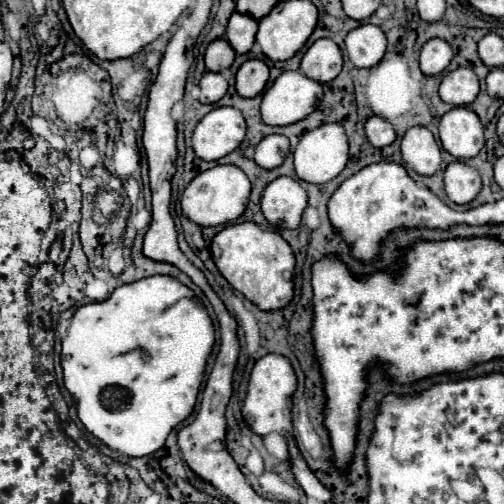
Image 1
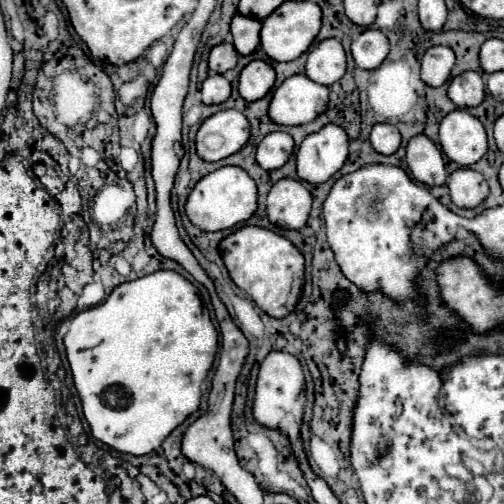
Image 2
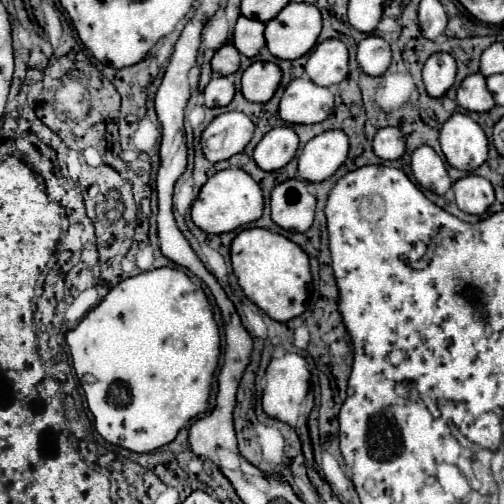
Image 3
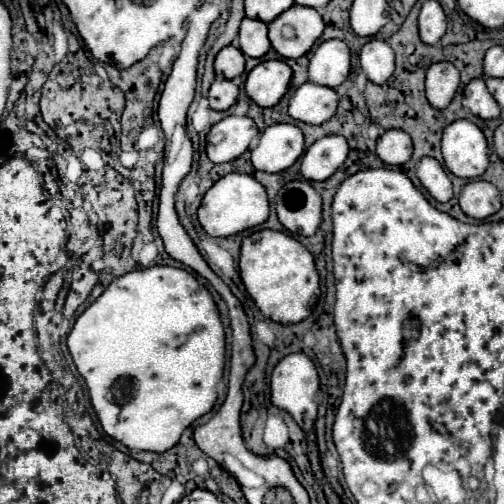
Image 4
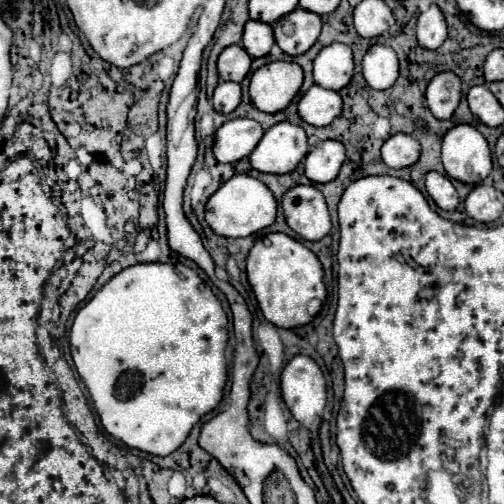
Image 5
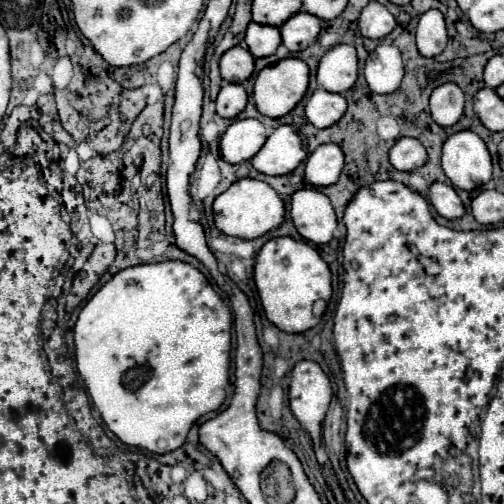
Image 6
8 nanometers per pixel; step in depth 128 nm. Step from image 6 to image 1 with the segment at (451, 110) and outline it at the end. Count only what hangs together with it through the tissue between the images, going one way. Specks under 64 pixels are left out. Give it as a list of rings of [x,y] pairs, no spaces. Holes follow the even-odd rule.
[[[432,38],[422,46],[420,54],[420,68],[426,76],[440,74],[452,60],[452,48],[442,38]]]

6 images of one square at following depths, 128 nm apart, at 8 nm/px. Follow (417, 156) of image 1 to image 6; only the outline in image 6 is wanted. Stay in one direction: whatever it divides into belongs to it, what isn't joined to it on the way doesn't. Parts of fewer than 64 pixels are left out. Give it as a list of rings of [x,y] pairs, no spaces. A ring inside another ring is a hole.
[[[434,182],[428,190],[430,202],[436,208],[436,212],[448,220],[456,220],[464,216],[464,206],[460,196],[456,194],[454,186],[444,184],[444,182]]]

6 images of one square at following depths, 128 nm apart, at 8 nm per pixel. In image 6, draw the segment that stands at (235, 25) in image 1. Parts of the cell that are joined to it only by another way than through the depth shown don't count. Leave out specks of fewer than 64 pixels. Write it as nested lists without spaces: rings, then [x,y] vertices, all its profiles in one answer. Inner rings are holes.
[[[250,22],[248,30],[246,30],[246,46],[250,50],[250,54],[254,58],[262,58],[262,56],[272,56],[278,48],[278,44],[282,42],[278,28],[272,26],[264,26],[264,24],[256,24]]]

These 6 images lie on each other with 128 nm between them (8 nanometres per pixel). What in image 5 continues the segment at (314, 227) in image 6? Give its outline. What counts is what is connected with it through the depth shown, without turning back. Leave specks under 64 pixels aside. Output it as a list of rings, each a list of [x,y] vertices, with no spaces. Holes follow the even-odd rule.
[[[294,186],[282,196],[282,212],[286,224],[304,240],[320,240],[330,232],[330,214],[322,192],[308,186]]]

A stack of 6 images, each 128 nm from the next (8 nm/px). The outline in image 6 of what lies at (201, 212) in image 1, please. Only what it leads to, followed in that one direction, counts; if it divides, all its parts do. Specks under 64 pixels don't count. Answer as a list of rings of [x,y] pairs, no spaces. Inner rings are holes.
[[[252,178],[236,180],[226,192],[216,196],[212,210],[214,210],[214,224],[218,230],[222,230],[228,236],[244,240],[264,236],[266,232],[278,228],[284,220],[284,202],[274,192],[274,188],[270,188],[262,180],[252,180]]]

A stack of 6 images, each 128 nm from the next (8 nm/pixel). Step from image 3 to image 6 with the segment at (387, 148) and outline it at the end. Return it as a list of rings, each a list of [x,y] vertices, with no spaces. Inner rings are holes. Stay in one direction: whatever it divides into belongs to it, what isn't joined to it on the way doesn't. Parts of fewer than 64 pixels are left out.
[[[400,138],[390,148],[388,158],[396,170],[408,172],[420,168],[426,162],[426,150],[416,138]]]

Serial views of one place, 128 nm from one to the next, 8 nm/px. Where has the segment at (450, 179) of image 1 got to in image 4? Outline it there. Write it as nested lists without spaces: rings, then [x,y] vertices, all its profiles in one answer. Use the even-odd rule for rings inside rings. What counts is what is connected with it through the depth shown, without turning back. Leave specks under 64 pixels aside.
[[[472,180],[460,194],[460,208],[464,214],[482,220],[500,210],[500,192],[494,184],[484,180]]]

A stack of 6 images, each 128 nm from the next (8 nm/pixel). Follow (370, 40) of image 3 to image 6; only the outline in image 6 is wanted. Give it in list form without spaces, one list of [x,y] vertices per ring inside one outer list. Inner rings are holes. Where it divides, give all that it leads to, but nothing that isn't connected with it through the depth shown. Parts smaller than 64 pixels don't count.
[[[392,44],[376,46],[376,50],[366,58],[364,76],[372,92],[376,94],[394,92],[404,76],[400,50]]]

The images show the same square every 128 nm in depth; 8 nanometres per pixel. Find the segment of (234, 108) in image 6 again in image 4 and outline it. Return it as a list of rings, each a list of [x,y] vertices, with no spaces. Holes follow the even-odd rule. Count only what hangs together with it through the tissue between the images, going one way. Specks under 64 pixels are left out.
[[[216,78],[208,92],[208,102],[212,110],[228,110],[238,96],[238,86],[232,80]]]

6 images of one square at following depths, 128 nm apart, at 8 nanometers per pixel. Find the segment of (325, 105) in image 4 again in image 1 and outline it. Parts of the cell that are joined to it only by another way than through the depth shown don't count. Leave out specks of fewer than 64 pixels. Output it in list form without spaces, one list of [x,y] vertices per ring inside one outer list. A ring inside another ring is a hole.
[[[282,72],[274,84],[264,92],[260,114],[262,122],[270,126],[294,124],[306,118],[322,96],[322,86],[302,72]]]

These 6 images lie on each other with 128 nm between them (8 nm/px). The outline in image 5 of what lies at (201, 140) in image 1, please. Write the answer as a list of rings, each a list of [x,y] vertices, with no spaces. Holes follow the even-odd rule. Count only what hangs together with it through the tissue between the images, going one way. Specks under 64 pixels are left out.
[[[252,118],[224,122],[214,136],[214,158],[218,162],[238,162],[246,158],[262,138],[262,126]]]

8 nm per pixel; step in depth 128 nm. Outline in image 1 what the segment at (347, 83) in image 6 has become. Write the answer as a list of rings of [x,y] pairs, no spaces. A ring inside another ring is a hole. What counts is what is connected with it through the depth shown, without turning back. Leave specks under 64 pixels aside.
[[[320,38],[304,54],[300,72],[320,84],[332,82],[342,70],[342,54],[334,40]]]

